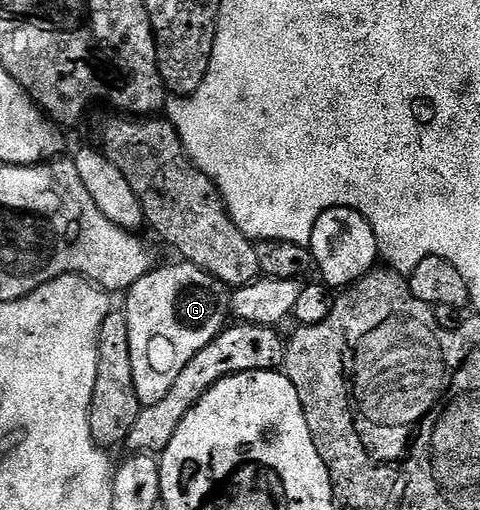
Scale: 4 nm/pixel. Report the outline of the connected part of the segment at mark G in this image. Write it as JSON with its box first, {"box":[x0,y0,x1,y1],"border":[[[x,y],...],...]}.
{"box":[125,260,231,407],"border":[[[175,260],[172,266],[153,268],[137,284],[126,291],[127,307],[125,313],[129,324],[129,356],[133,360],[133,388],[137,388],[140,407],[152,406],[169,393],[173,380],[181,376],[181,368],[208,346],[229,322],[231,300],[228,287],[219,282],[209,272],[197,268],[192,262]]]}

